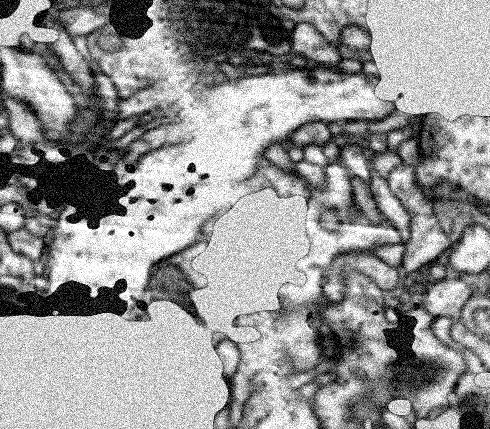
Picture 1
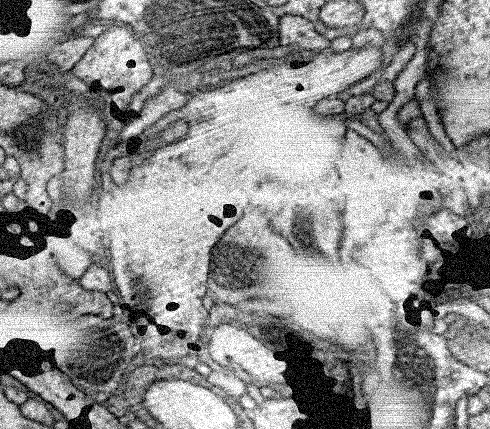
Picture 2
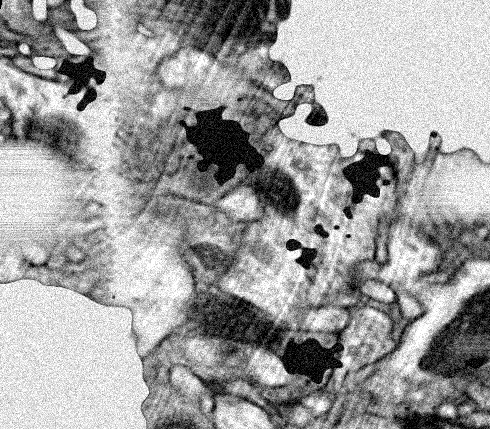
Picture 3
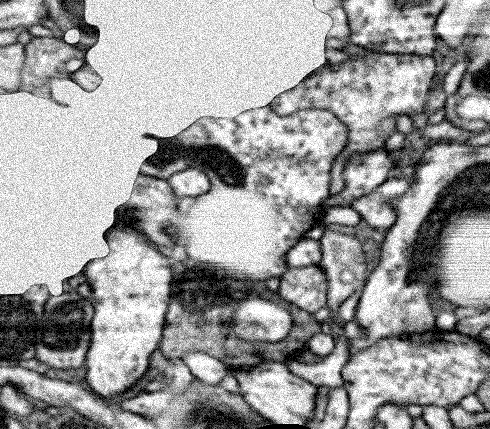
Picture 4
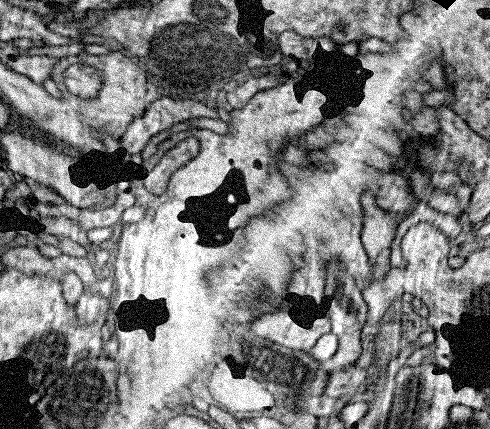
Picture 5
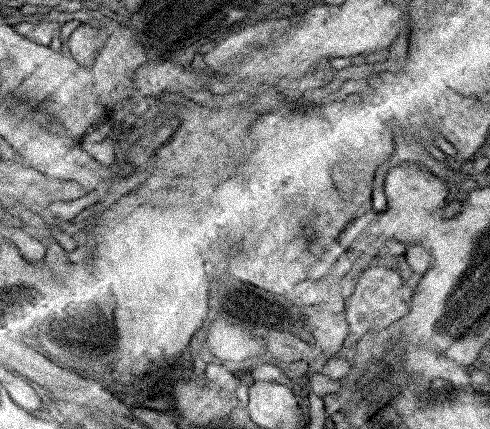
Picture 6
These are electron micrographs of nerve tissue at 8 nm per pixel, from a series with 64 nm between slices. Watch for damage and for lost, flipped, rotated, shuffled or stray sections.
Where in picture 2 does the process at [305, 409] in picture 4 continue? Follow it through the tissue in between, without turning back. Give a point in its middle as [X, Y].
[284, 423]

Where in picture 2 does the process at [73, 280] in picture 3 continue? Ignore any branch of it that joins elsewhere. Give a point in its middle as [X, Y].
[47, 299]

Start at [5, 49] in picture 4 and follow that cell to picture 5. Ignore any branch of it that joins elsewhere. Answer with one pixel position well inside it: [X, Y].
[84, 81]

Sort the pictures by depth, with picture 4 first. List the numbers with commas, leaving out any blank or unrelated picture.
4, 3, 6, 5, 1, 2

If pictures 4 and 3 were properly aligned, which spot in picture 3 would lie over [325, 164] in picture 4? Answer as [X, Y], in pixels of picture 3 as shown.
[378, 224]

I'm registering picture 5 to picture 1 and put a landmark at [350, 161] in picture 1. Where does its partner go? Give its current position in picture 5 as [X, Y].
[392, 125]

